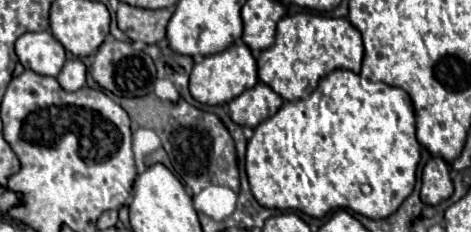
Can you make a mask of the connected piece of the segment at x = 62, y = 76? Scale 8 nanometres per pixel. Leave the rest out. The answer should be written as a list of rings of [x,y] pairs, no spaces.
[[[68,59],[56,79],[66,91],[78,91],[86,85],[86,65],[80,59]]]

